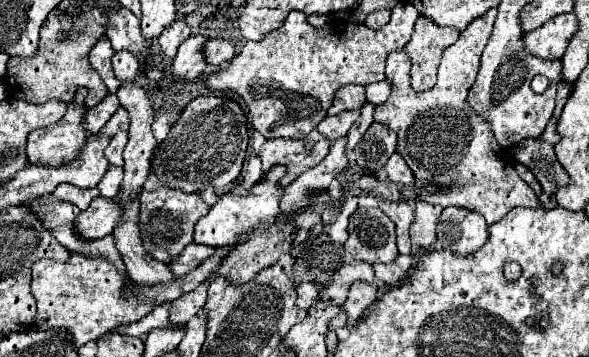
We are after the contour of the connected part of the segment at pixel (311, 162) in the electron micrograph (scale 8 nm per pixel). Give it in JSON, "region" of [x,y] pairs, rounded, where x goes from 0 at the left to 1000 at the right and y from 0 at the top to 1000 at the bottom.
{"region":[[[533,361],[520,389],[452,389],[438,434],[448,485],[472,457],[489,468],[489,485],[479,501],[486,524],[509,485],[540,462],[557,434],[557,395]]]}

